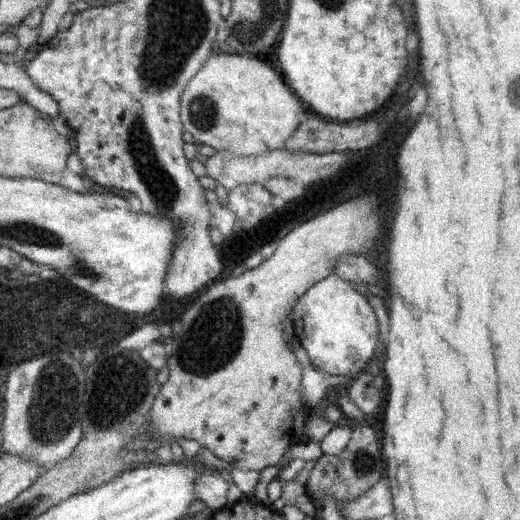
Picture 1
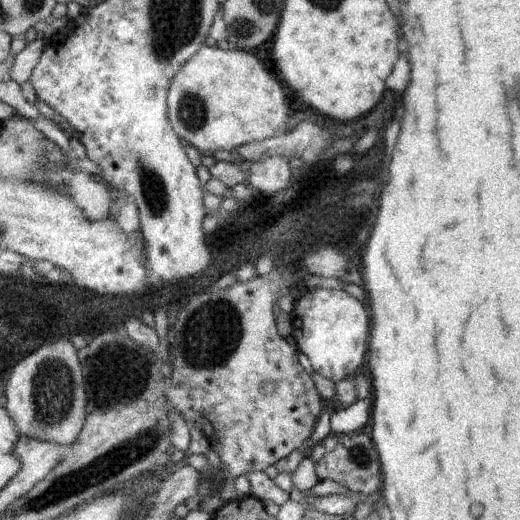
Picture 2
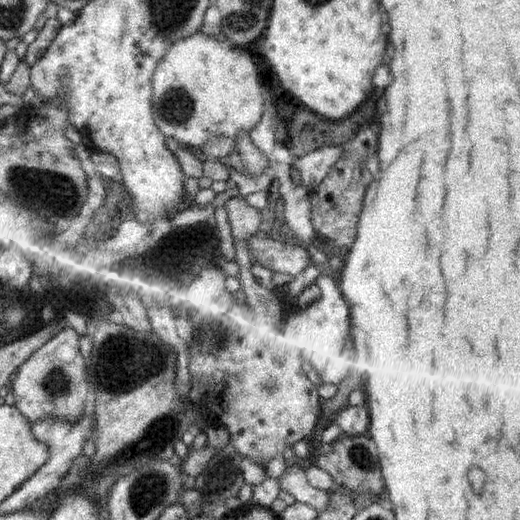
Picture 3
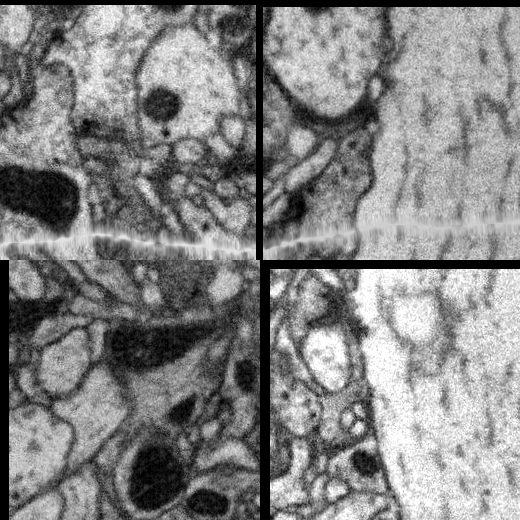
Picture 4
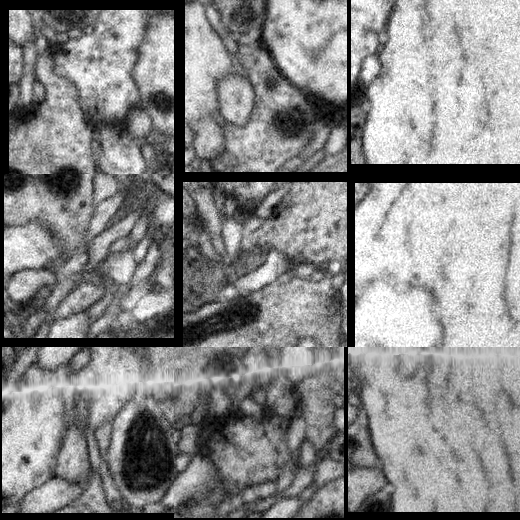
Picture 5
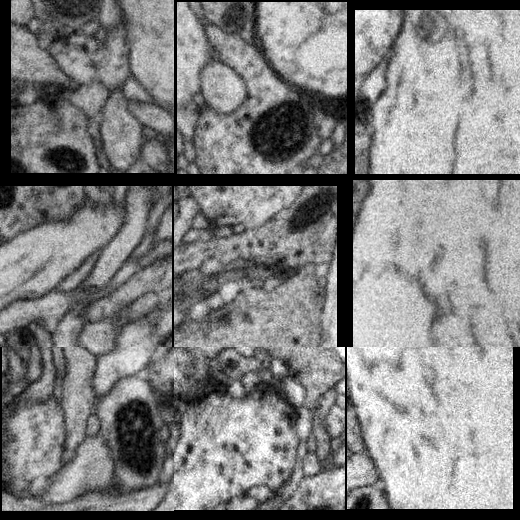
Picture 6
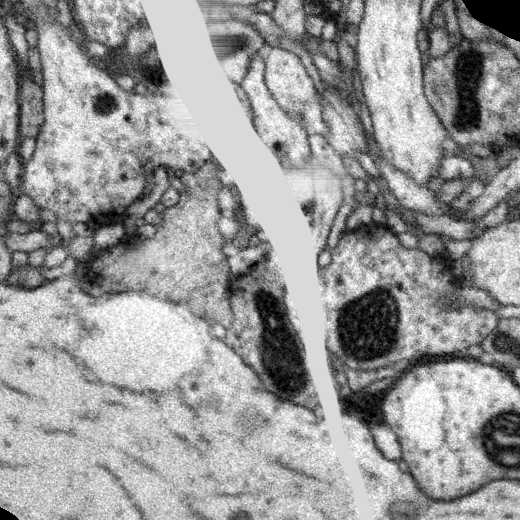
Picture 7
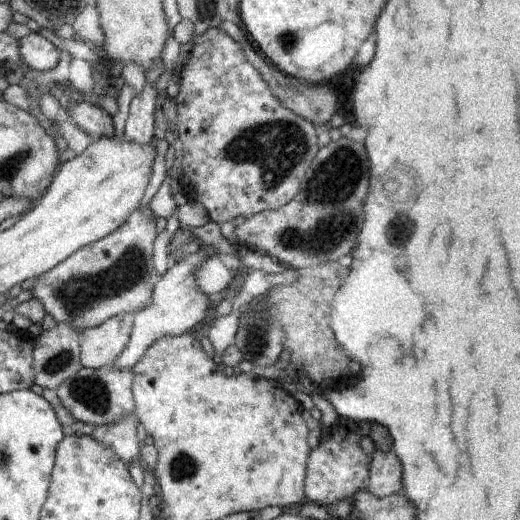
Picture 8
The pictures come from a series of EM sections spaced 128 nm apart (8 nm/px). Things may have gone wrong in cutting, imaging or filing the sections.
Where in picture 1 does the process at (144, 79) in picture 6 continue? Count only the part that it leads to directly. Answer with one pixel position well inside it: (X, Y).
(239, 105)

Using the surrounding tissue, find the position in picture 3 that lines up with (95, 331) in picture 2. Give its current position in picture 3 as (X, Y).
(100, 332)

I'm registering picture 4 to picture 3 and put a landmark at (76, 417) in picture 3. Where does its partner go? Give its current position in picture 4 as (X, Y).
(84, 415)

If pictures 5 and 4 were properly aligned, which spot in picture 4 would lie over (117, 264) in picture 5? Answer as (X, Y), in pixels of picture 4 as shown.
(131, 272)

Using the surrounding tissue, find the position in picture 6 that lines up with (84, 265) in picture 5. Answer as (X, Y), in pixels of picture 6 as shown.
(83, 286)

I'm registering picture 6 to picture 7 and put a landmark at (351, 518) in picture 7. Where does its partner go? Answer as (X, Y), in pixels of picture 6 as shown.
(446, 62)

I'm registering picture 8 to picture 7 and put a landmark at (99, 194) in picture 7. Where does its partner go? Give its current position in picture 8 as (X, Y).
(268, 423)

